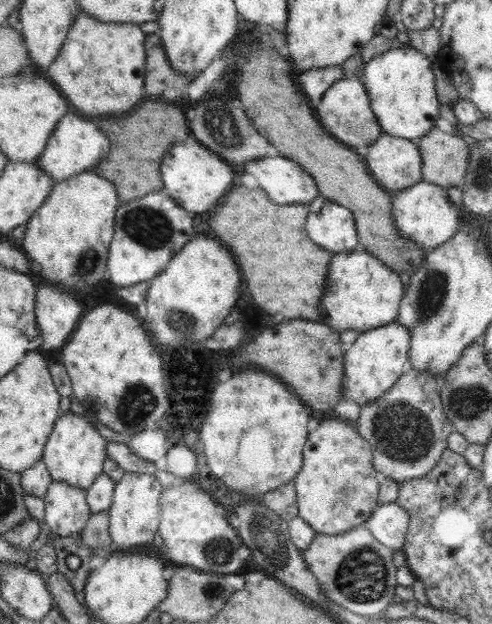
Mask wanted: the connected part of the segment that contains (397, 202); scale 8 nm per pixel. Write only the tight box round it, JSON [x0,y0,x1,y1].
[392,180,460,252]

